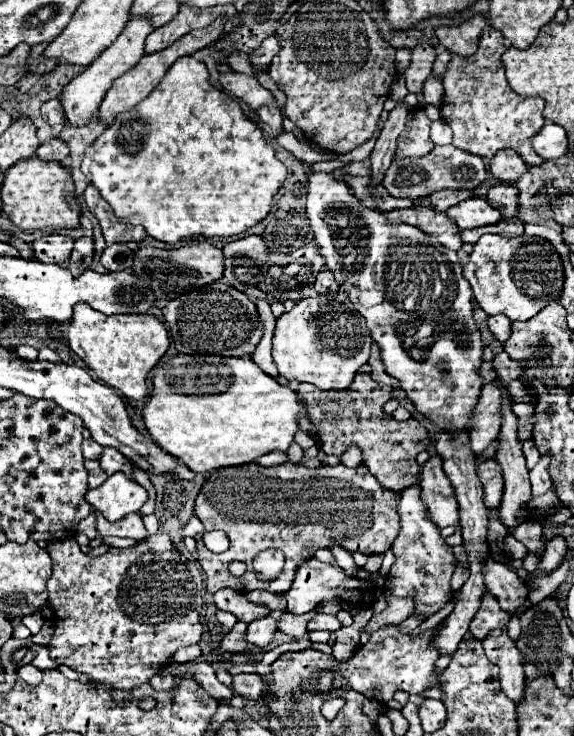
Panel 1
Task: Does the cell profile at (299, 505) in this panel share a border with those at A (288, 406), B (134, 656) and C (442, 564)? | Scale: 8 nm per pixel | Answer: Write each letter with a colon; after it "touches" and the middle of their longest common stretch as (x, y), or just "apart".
A: touches (232, 465)
B: touches (199, 565)
C: touches (399, 518)

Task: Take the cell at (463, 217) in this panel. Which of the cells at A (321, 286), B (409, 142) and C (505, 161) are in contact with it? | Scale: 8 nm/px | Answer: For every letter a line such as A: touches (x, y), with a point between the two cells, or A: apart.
A: apart
B: apart
C: apart

